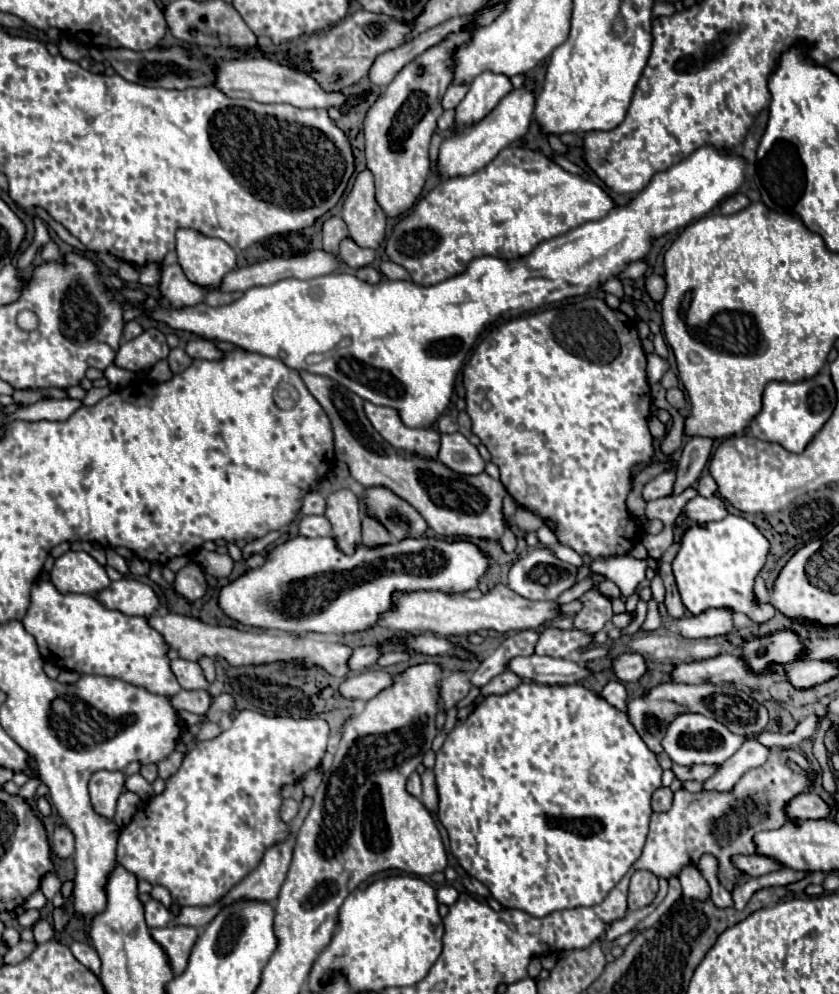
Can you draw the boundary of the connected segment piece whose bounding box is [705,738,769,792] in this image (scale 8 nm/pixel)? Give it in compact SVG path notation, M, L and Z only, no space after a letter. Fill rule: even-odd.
M749 738L743 742L743 746L729 758L725 760L717 774L711 776L707 782L705 782L705 790L731 790L735 786L735 782L751 768L757 768L761 766L765 760L769 758L769 748L759 744L757 740Z

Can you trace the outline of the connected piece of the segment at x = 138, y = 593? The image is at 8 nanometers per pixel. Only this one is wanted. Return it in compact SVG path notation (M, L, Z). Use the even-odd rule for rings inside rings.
M131 578L113 582L111 588L99 592L97 598L107 608L119 610L127 616L151 616L161 606L157 592L149 584Z

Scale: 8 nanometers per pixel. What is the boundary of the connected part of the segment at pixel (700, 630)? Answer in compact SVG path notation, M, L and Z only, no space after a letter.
M709 608L699 616L679 618L679 634L683 638L711 638L733 630L733 612L729 608Z

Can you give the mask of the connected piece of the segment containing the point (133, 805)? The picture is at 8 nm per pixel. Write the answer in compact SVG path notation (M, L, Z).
M125 790L125 792L119 796L119 800L117 800L117 814L115 814L115 824L117 824L119 828L123 828L125 824L129 824L131 816L137 812L139 804L141 804L139 796L137 796L135 792L129 792L129 790Z

